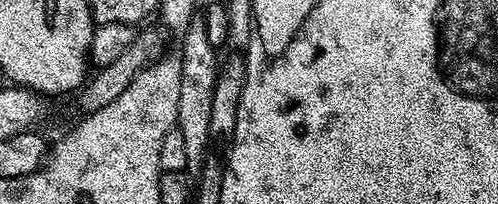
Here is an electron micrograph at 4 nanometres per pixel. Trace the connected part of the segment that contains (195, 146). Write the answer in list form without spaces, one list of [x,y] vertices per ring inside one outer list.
[[[194,19],[180,37],[181,49],[181,85],[179,86],[179,110],[177,111],[177,129],[183,134],[187,145],[189,168],[200,169],[211,134],[211,104],[214,101],[215,84],[219,69],[218,49],[211,46],[207,38],[204,19]]]

